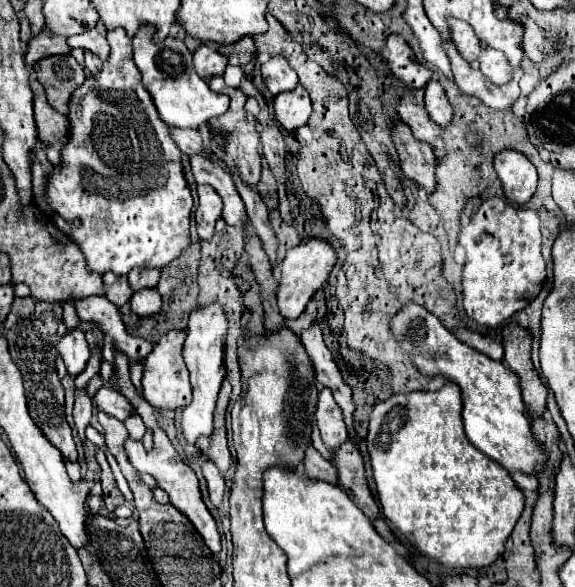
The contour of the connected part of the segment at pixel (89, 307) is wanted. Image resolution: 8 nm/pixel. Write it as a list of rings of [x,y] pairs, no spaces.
[[[91,296],[77,300],[77,316],[81,322],[93,322],[97,330],[103,332],[103,360],[107,360],[115,370],[115,356],[125,354],[129,364],[143,362],[153,344],[143,338],[135,338],[127,334],[117,306],[113,306],[105,296]]]

